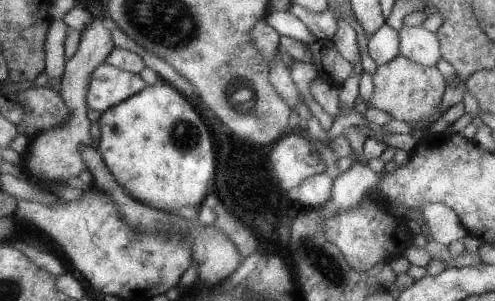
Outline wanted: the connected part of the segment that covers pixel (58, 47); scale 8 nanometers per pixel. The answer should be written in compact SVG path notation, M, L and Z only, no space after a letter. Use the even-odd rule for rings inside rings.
M52 21L46 31L44 39L44 71L48 77L47 83L52 79L60 79L64 70L64 41L68 25L63 21Z

